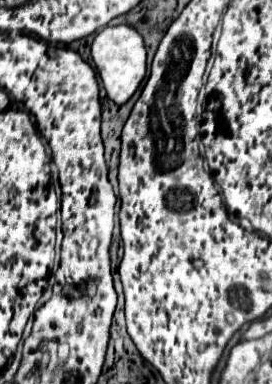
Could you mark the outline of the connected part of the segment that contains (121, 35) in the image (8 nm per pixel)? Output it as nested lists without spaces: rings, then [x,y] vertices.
[[[129,25],[105,27],[95,35],[91,55],[95,61],[95,69],[107,89],[107,97],[117,105],[127,103],[147,73],[147,51],[143,45],[143,37]]]

